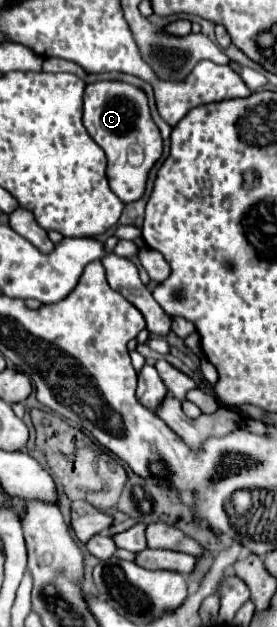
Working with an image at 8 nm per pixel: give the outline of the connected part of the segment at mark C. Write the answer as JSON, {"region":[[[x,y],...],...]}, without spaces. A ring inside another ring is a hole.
{"region":[[[125,82],[87,84],[83,96],[83,124],[91,138],[107,154],[107,178],[111,190],[125,204],[139,200],[145,192],[147,176],[153,164],[163,154],[163,140],[151,120],[145,92]]]}

